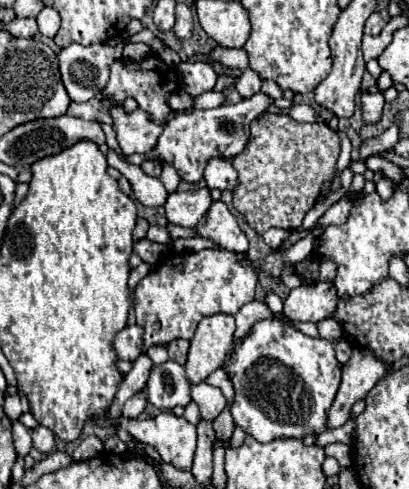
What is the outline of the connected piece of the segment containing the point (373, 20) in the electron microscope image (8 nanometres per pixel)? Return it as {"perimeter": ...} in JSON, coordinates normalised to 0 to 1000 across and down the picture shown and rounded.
{"perimeter":[[[910,27],[910,31],[900,35],[900,43],[895,43],[890,67],[895,67],[895,72],[929,72],[929,63],[939,59],[939,51],[944,51],[944,43],[939,43],[924,27]]]}

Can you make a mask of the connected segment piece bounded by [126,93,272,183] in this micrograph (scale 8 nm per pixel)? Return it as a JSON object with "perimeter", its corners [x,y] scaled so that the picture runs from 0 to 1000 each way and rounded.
{"perimeter":[[[626,190],[611,202],[592,202],[577,215],[543,215],[528,223],[474,223],[465,231],[440,231],[425,243],[416,243],[401,260],[401,268],[386,280],[386,292],[367,313],[333,313],[313,317],[308,329],[323,337],[347,337],[352,329],[386,329],[386,333],[416,333],[440,366],[460,374],[489,374],[499,362],[499,337],[518,321],[548,321],[567,329],[577,317],[587,317],[606,288],[611,288],[611,252],[645,231],[645,223],[665,211],[665,202],[645,190]]]}

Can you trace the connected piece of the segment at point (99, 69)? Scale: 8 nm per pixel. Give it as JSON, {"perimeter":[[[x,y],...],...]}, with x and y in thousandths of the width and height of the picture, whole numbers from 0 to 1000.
{"perimeter":[[[176,88],[166,96],[156,96],[142,108],[142,125],[147,125],[147,149],[152,149],[152,170],[171,194],[176,207],[200,211],[225,202],[264,166],[264,137],[274,133],[274,125],[284,125],[289,117],[298,117],[298,92],[289,96],[264,96],[254,88],[235,88],[235,92],[196,92],[196,88]]]}

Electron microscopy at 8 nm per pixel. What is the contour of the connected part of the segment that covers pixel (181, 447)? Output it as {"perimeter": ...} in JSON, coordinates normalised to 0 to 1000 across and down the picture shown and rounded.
{"perimeter":[[[396,840],[377,857],[337,861],[337,857],[313,857],[313,853],[284,853],[279,857],[279,853],[264,853],[264,845],[244,845],[244,849],[215,853],[215,861],[240,865],[244,873],[298,873],[333,902],[367,910],[377,922],[386,922],[396,943],[406,943],[435,959],[469,959],[469,943],[474,943],[474,926],[479,926],[479,873],[469,865],[450,861],[450,853],[425,853],[416,840]]]}

